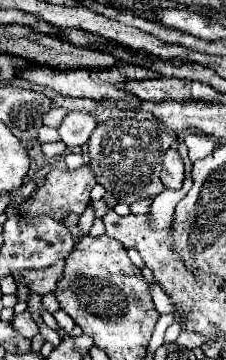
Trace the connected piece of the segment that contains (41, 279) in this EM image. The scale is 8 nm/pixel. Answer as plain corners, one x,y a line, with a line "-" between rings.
59,261
39,271
25,271
21,275
23,275
23,283
31,287
31,291
35,291
37,295
45,295
55,291
59,279
63,277
63,269
65,269
65,261

